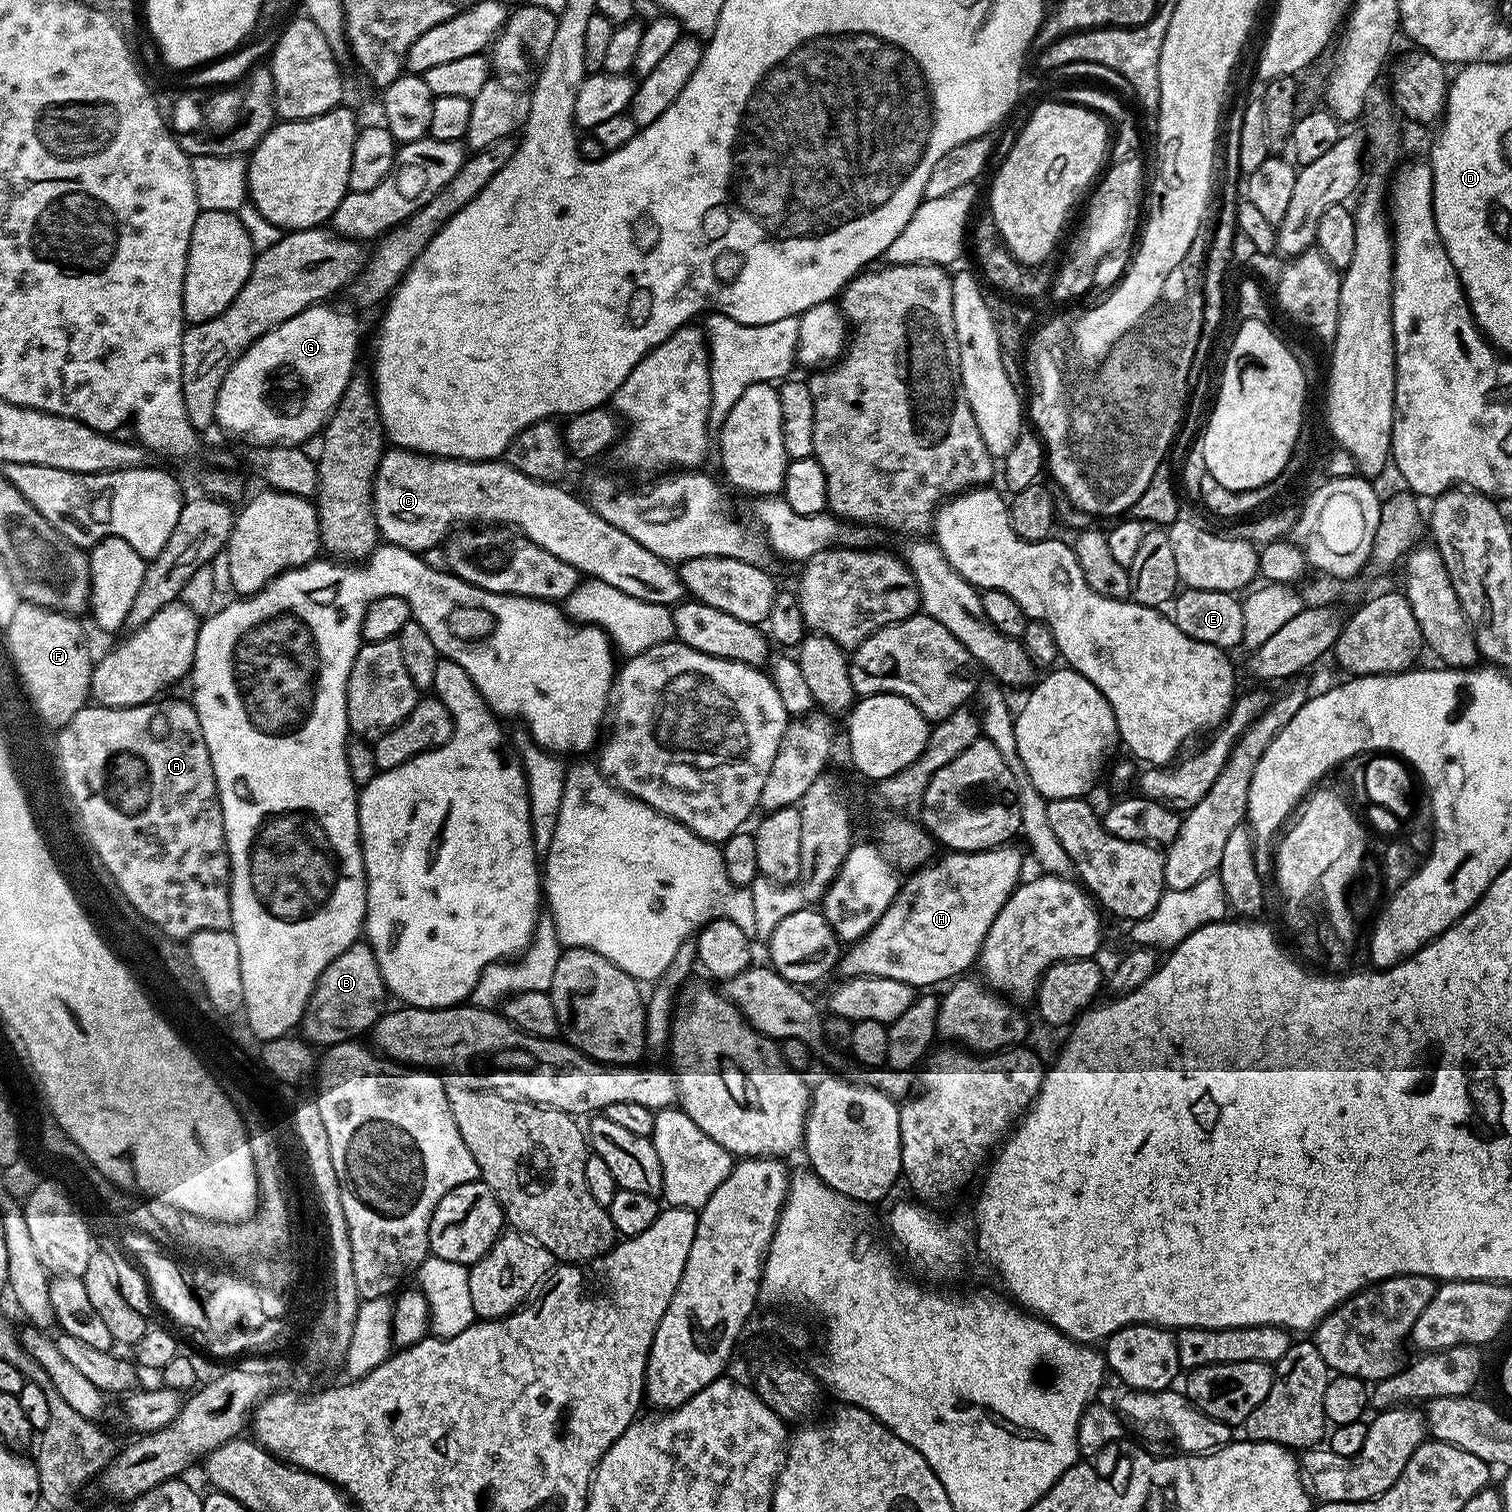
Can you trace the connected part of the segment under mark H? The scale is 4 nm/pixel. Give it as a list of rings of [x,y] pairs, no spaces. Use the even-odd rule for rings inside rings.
[[[1013,846],[987,848],[981,852],[945,851],[940,861],[929,862],[917,869],[900,885],[900,893],[894,902],[878,918],[878,922],[866,935],[851,945],[838,961],[841,977],[873,976],[894,978],[894,982],[906,982],[911,988],[928,990],[931,984],[943,985],[963,977],[968,967],[977,963],[980,947],[994,926],[994,918],[1010,898],[1010,894],[1021,883],[1020,867],[1024,860]]]

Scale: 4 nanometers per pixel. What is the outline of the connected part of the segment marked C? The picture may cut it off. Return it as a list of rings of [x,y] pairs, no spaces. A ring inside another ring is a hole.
[[[392,446],[380,457],[380,465],[376,467],[376,524],[387,543],[424,554],[435,544],[443,545],[453,529],[467,525],[464,524],[467,520],[484,520],[480,522],[488,526],[507,526],[521,532],[530,538],[530,542],[542,546],[542,550],[554,554],[554,558],[562,558],[562,562],[574,566],[585,577],[606,582],[606,586],[614,586],[614,590],[630,594],[630,598],[669,606],[685,599],[684,583],[675,563],[658,558],[658,554],[650,554],[650,550],[646,550],[646,546],[638,546],[630,534],[618,530],[618,526],[610,526],[610,522],[599,516],[581,497],[579,500],[560,487],[564,486],[559,483],[544,484],[541,480],[530,478],[499,459],[448,460],[444,456],[426,456],[423,452]]]

